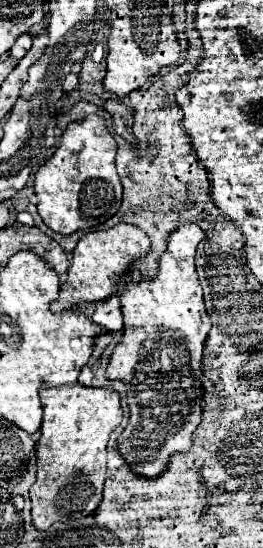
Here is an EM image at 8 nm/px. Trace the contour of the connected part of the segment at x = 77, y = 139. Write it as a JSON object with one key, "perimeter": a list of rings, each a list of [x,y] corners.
{"perimeter":[[[89,115],[81,123],[71,123],[53,157],[35,173],[37,209],[47,227],[55,233],[71,235],[75,231],[95,229],[111,219],[121,207],[121,181],[115,171],[117,141],[107,131],[105,119]]]}

